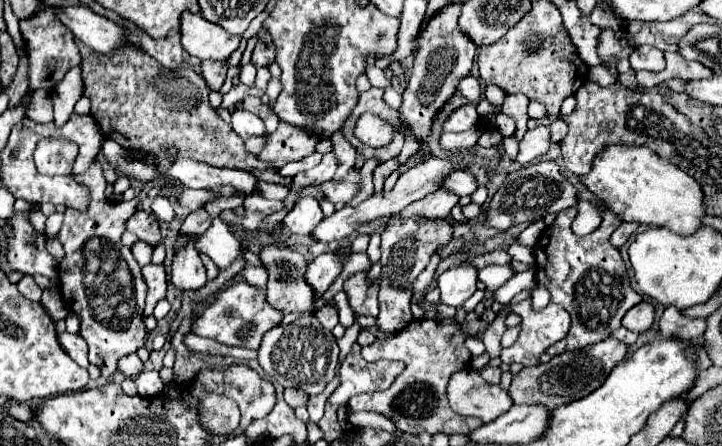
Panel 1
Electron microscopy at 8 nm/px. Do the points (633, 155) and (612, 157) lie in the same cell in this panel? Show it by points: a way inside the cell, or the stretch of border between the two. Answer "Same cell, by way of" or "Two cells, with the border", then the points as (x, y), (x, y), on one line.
Same cell, by way of (622, 157)

